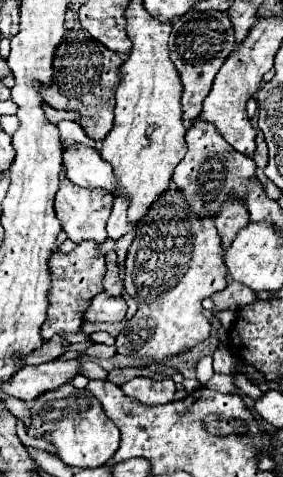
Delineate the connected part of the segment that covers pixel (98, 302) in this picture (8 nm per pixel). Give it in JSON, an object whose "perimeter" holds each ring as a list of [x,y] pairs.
{"perimeter":[[[98,293],[82,313],[84,323],[118,323],[126,315],[126,301],[122,297],[110,297],[108,293]]]}

